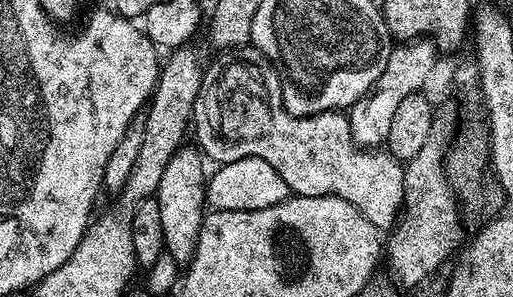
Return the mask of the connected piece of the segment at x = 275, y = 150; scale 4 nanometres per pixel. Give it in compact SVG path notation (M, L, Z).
M255 46L223 49L216 55L219 56L211 64L206 64L193 116L193 139L195 135L202 154L210 162L212 159L212 164L241 161L241 157L261 157L277 169L288 192L309 197L336 195L341 201L349 201L349 205L353 205L353 209L361 212L373 226L394 228L403 210L404 164L400 160L383 149L360 147L351 132L351 120L344 112L326 111L309 117L291 115L281 97L279 75Z

